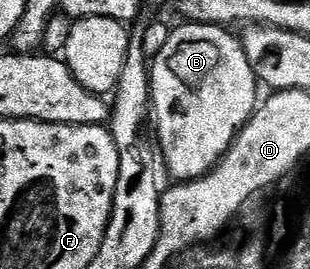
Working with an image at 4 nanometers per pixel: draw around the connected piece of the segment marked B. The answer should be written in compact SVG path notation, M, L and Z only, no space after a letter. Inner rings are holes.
M182 23L171 32L168 43L150 66L150 104L152 125L158 128L156 145L161 160L170 168L170 173L179 182L195 181L209 173L221 161L222 156L254 115L260 104L260 82L248 63L241 40L230 34L229 28L220 25Z

